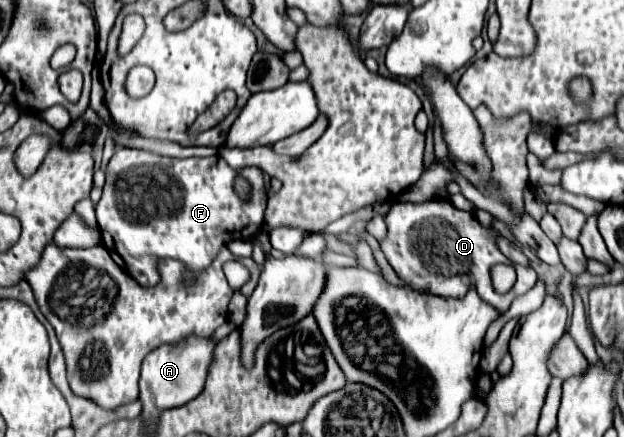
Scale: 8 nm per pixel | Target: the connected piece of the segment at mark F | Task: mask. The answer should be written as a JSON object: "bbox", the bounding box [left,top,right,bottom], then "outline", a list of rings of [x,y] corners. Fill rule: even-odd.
{"bbox":[97,146,267,286],"outline":[[[121,146],[121,148],[117,148],[117,152],[113,154],[113,158],[111,158],[111,162],[109,162],[105,174],[107,174],[107,182],[105,182],[105,188],[103,188],[103,196],[101,196],[99,204],[97,204],[97,222],[99,222],[103,246],[109,250],[111,258],[115,260],[115,264],[117,264],[121,270],[125,270],[133,280],[137,280],[141,286],[155,286],[155,284],[161,282],[161,274],[159,274],[157,264],[159,264],[159,260],[163,260],[163,258],[181,260],[181,262],[187,264],[187,268],[189,268],[191,274],[197,274],[199,270],[207,268],[207,266],[213,262],[213,258],[217,256],[217,252],[219,252],[219,248],[221,248],[223,244],[227,244],[229,240],[253,240],[253,238],[261,232],[261,228],[263,228],[263,212],[265,212],[265,208],[267,208],[267,190],[265,190],[265,176],[263,176],[263,170],[259,170],[259,168],[255,168],[255,166],[249,166],[249,168],[241,168],[241,170],[239,170],[239,174],[241,174],[243,178],[247,178],[247,180],[253,184],[253,196],[251,196],[249,202],[239,200],[239,196],[235,194],[235,190],[233,190],[233,180],[235,180],[235,176],[237,176],[237,170],[231,168],[221,156],[211,156],[211,158],[183,158],[183,160],[181,160],[181,158],[169,158],[169,156],[159,156],[159,154],[145,152],[145,150],[135,150],[135,148],[125,148],[125,146]]]}

